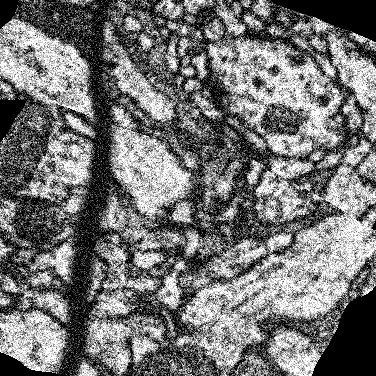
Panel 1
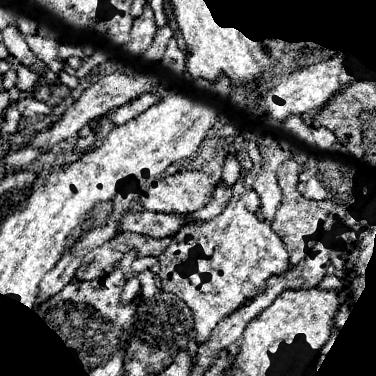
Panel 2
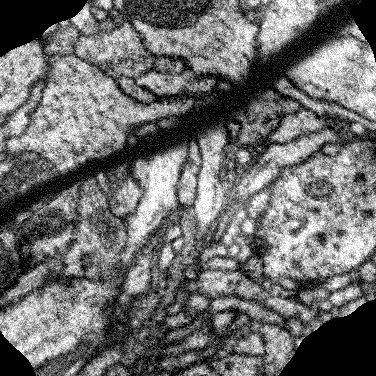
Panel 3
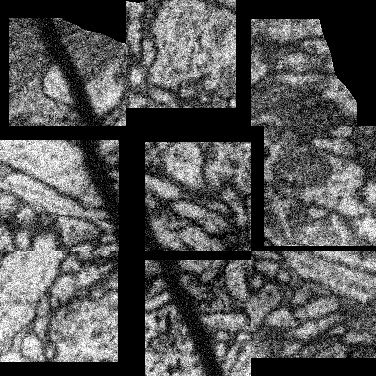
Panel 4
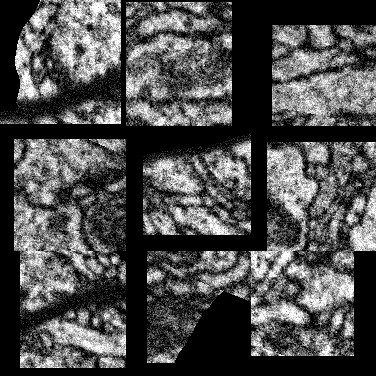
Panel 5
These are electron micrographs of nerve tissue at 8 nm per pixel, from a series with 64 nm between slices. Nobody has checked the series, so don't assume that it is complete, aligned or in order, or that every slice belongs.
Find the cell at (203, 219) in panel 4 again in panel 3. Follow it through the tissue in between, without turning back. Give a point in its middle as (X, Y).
(121, 201)

